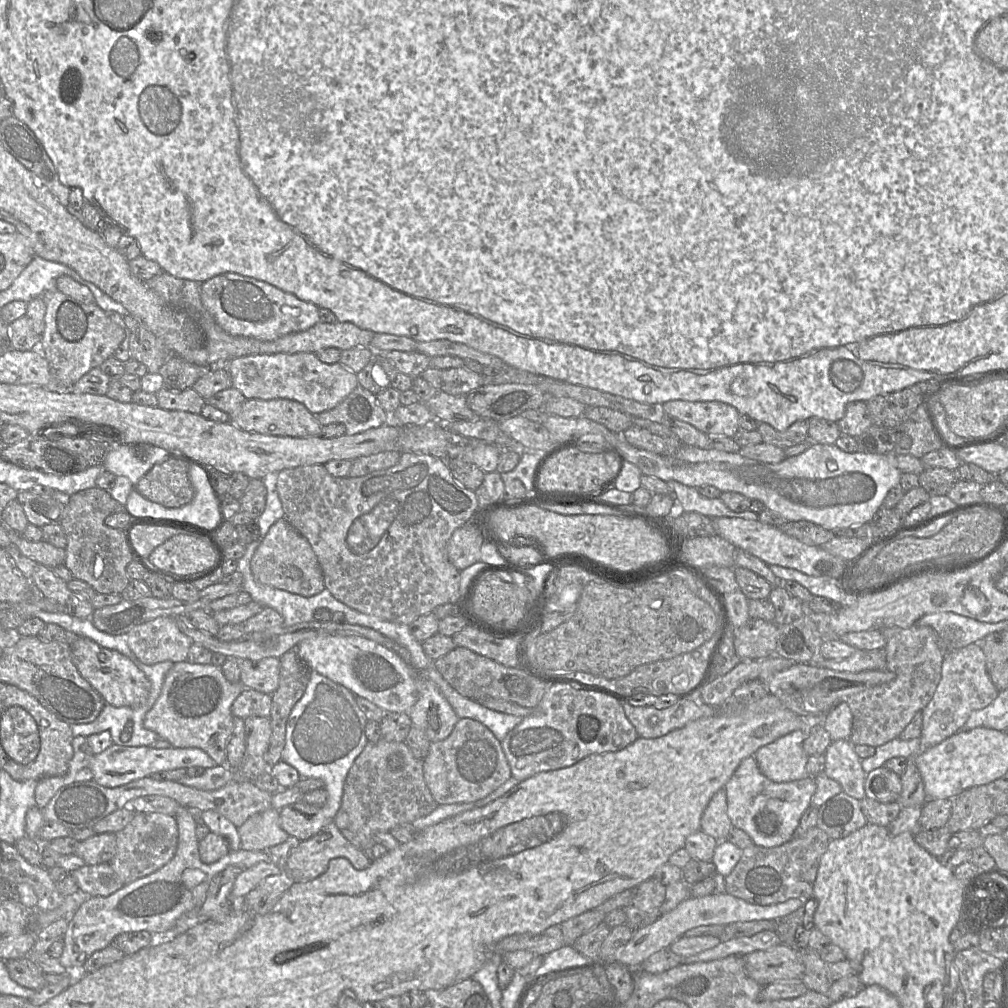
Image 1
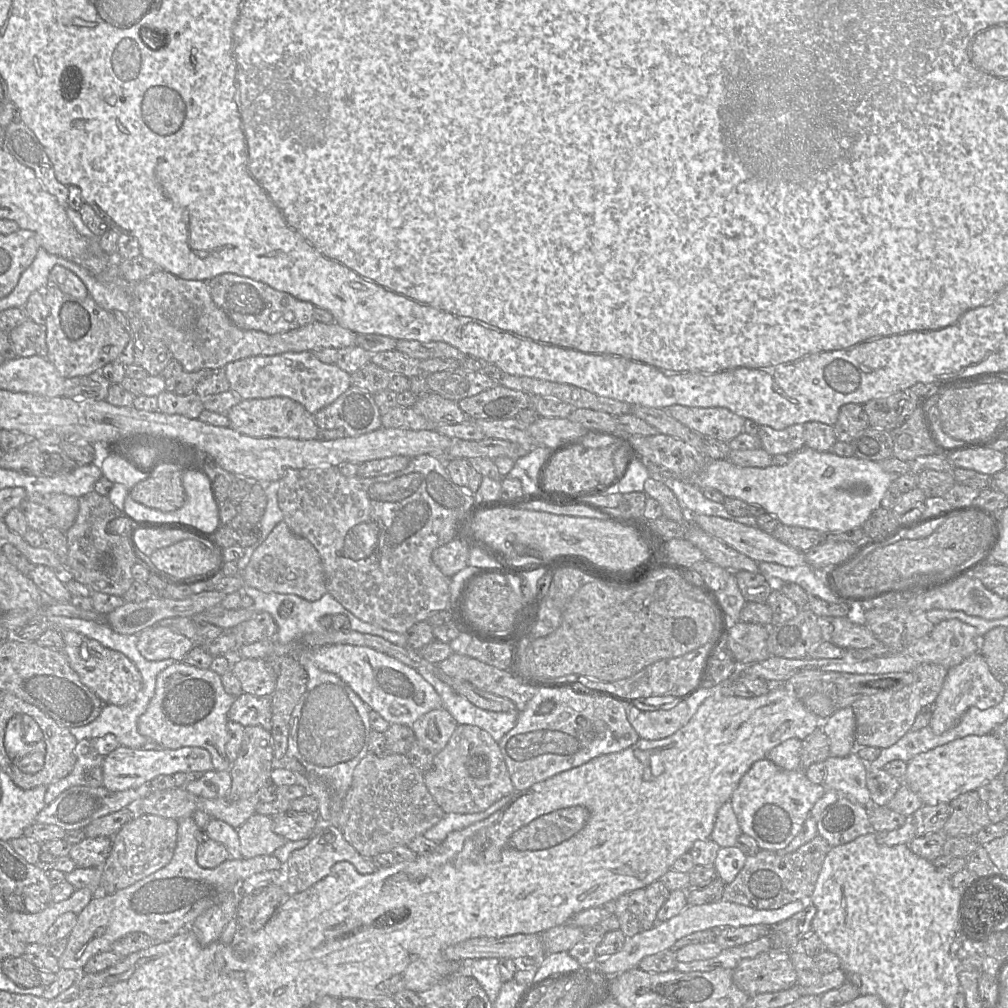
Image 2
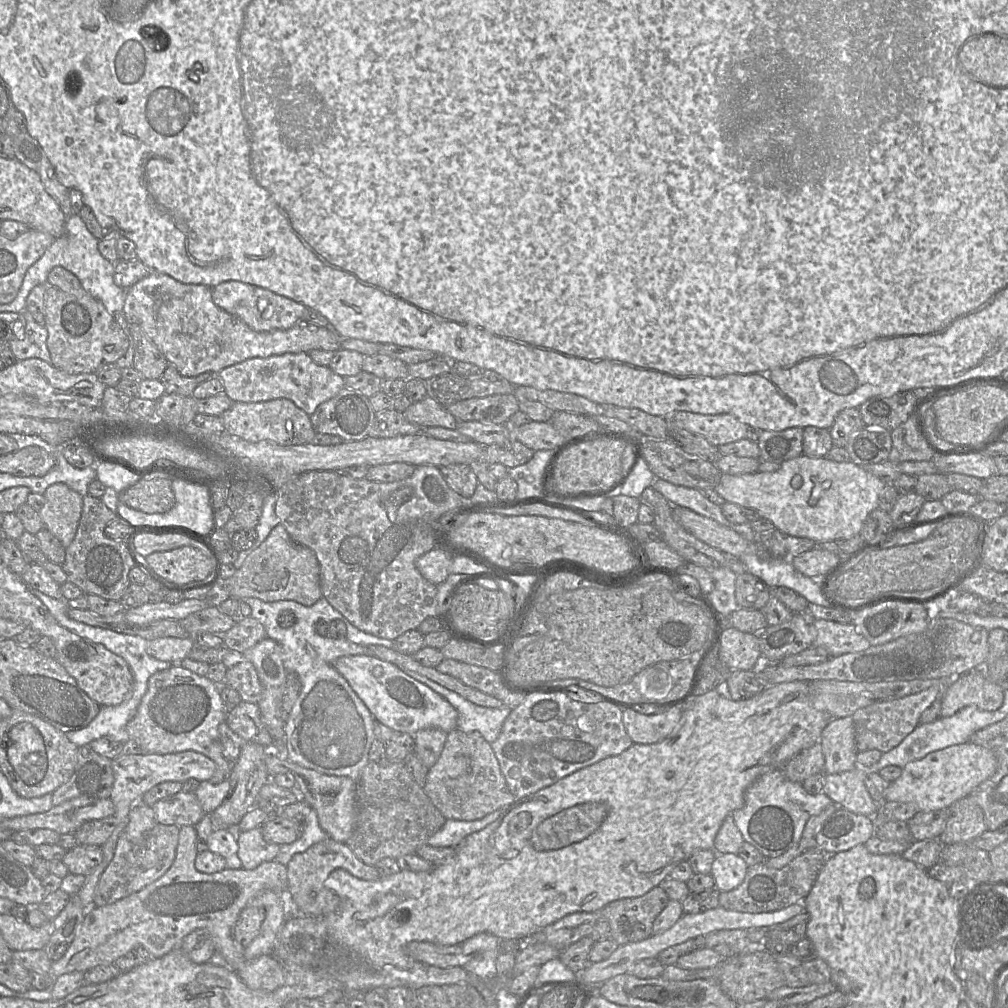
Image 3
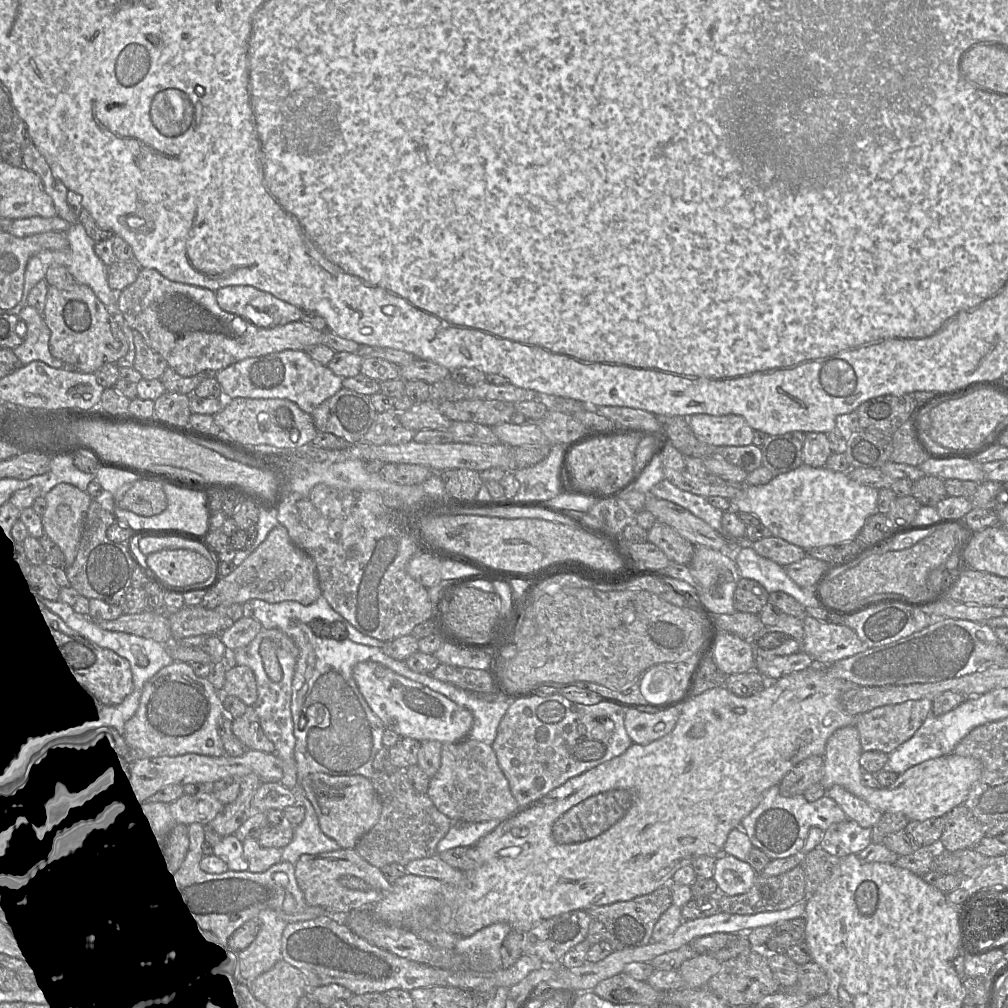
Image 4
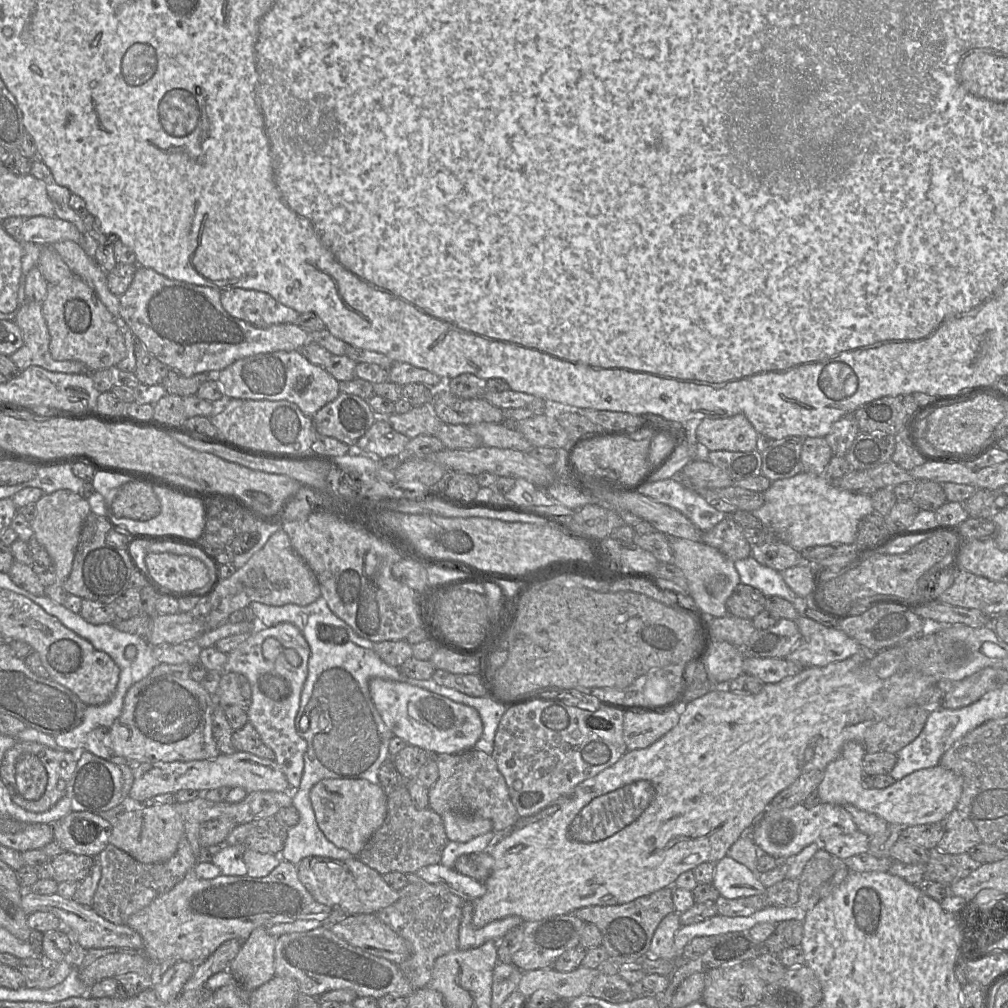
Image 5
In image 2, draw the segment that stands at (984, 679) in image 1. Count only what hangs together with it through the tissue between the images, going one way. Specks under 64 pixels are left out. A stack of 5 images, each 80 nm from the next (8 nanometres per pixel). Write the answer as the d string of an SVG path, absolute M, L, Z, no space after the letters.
M977 652L948 669L941 691L933 703L929 727L934 734L941 735L954 727L970 707L985 710L998 705L1003 699L1005 689L1006 685L994 678L983 655Z

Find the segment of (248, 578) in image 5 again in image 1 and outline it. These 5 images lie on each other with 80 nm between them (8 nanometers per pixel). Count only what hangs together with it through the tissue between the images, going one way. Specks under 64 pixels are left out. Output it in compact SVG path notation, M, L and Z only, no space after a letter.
M285 518L276 521L257 547L250 562L255 582L303 597L325 589L321 566L309 542Z

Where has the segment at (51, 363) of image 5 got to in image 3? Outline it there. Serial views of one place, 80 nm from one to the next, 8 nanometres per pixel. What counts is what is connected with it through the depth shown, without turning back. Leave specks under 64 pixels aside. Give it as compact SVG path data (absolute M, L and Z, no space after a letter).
M27 310L22 314L25 320L24 336L22 339L14 338L9 342L16 360L39 358L52 363L47 347L48 331L45 325L37 323Z

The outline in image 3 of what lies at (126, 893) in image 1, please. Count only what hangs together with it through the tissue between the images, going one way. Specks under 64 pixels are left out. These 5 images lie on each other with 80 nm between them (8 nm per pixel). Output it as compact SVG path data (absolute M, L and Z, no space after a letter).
M194 826L180 827L175 860L163 876L138 892L112 904L89 907L66 953L52 962L51 974L56 978L73 971L87 972L99 965L114 964L118 958L137 947L143 947L153 958L159 958L180 947L182 940L192 931L205 929L213 940L215 951L223 956L227 966L234 970L250 989L273 991L283 986L286 978L279 960L274 955L263 955L247 960L244 956L245 947L234 939L233 930L242 910L260 892L270 889L279 894L287 894L287 867L274 860L263 862L252 870L243 867L225 868L212 874L202 873L195 867L197 842L198 835Z

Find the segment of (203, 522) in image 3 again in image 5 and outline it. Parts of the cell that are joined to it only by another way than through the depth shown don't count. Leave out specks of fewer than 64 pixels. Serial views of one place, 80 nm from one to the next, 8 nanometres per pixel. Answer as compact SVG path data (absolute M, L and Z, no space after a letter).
M153 487L160 502L161 511L153 519L137 521L128 518L118 518L112 512L108 517L118 528L132 535L176 535L194 538L201 531L203 523L203 508L196 498L174 493L163 487Z

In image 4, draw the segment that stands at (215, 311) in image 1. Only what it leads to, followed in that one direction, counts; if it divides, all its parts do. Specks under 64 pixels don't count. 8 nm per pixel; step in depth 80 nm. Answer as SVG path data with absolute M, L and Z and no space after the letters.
M227 286L215 291L215 295L221 309L238 315L257 327L267 328L299 321L304 312L299 307L280 300L272 294L259 290L253 286Z

